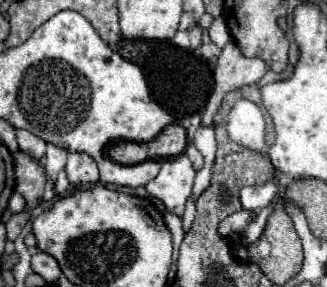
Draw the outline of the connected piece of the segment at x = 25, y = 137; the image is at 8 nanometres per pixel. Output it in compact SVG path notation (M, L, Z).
M16 130L16 138L18 138L18 146L20 146L20 152L40 160L46 152L46 144L44 140L40 140L38 136L32 136L30 132L24 132L24 130Z

